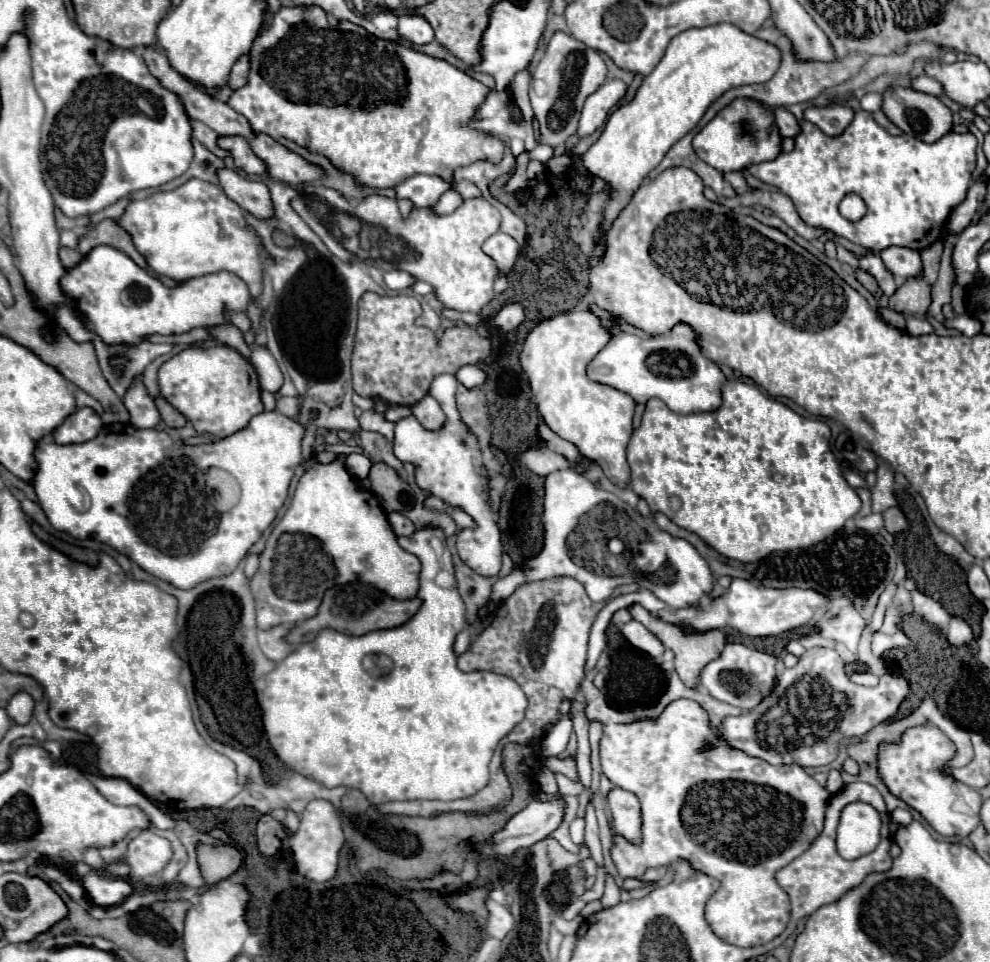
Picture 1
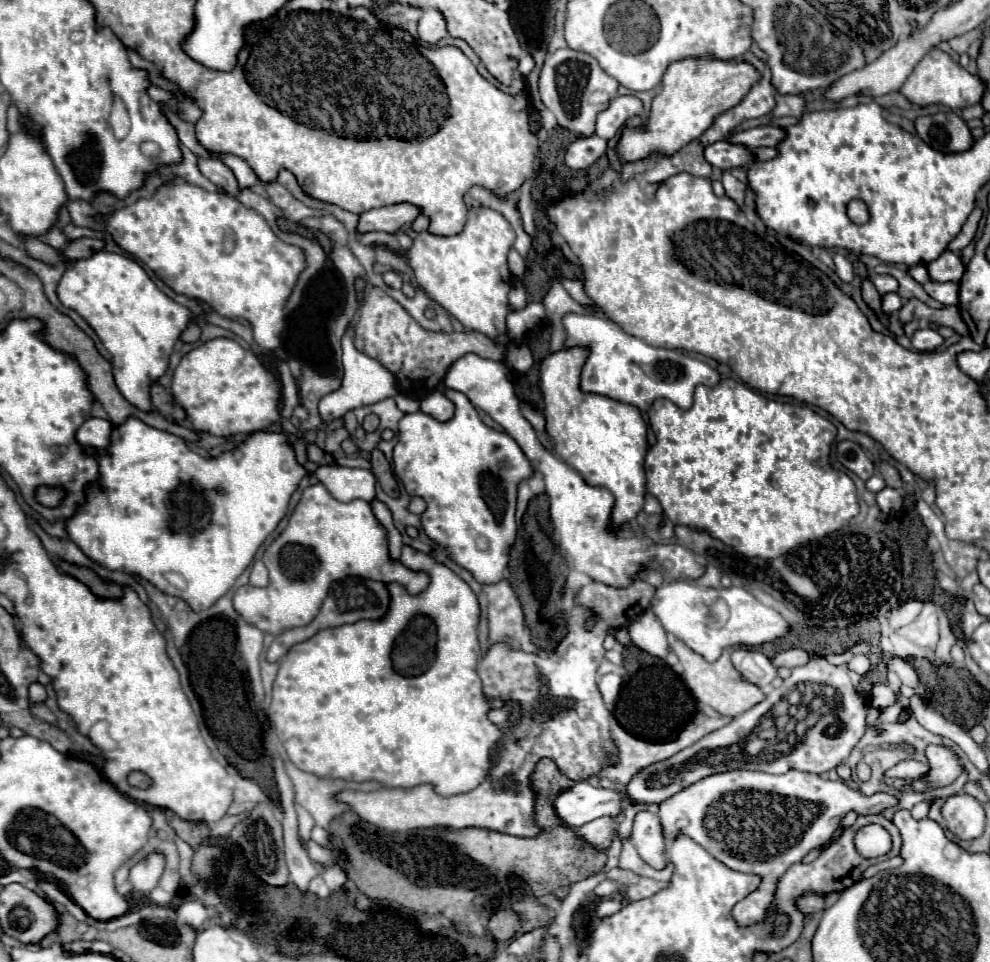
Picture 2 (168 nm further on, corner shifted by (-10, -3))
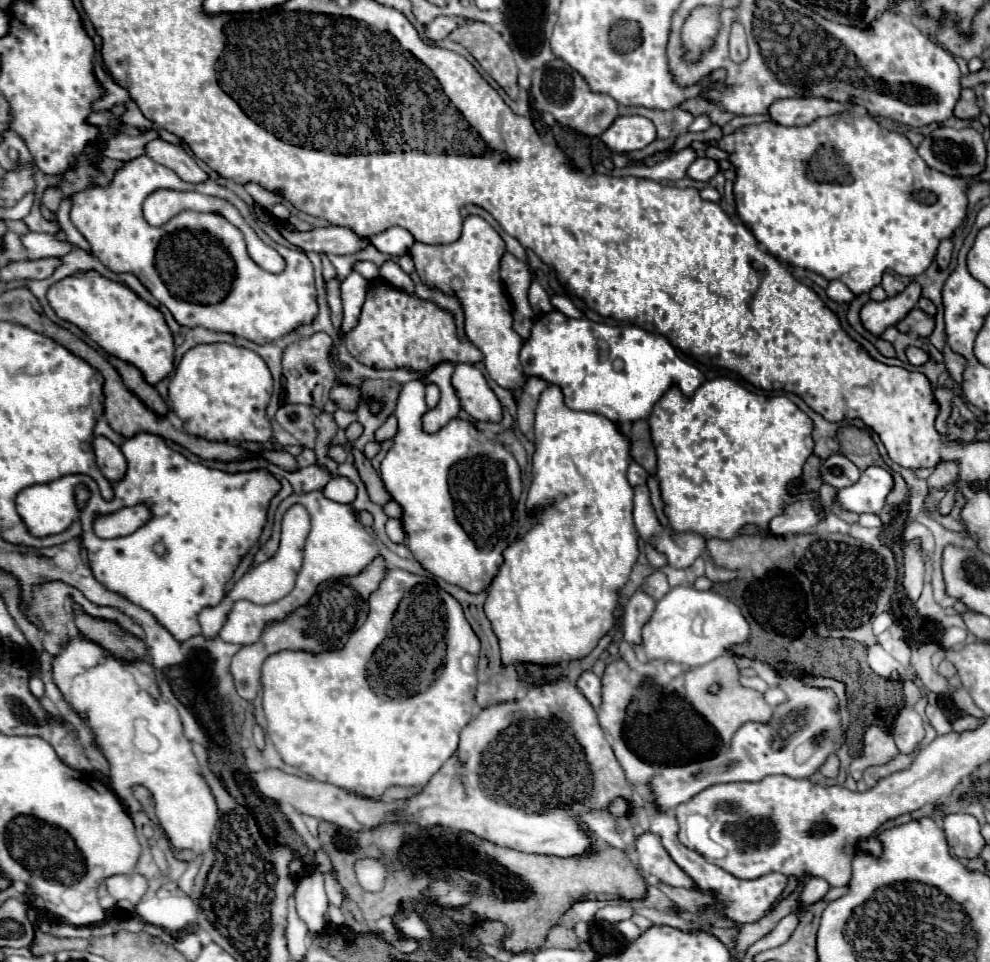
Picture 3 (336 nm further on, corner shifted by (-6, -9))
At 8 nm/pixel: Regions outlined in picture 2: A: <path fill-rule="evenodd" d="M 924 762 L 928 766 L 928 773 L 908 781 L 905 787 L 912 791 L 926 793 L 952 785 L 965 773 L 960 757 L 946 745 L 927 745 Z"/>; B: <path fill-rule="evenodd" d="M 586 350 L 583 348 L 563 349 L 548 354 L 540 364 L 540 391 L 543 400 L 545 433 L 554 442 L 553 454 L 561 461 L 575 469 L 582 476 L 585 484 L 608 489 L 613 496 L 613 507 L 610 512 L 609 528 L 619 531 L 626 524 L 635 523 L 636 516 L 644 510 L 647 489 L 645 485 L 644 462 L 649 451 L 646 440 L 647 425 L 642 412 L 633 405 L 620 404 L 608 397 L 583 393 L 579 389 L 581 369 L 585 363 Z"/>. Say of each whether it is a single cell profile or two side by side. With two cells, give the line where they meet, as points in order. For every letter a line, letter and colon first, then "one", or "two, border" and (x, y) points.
A: one
B: one

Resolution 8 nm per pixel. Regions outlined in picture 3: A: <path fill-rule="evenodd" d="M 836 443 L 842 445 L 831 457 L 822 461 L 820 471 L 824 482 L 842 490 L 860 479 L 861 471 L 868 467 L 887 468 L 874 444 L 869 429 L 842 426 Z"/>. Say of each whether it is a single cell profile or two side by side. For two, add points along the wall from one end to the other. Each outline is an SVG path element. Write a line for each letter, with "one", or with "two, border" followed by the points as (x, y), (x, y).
A: two, border (838, 450), (845, 454), (861, 470)

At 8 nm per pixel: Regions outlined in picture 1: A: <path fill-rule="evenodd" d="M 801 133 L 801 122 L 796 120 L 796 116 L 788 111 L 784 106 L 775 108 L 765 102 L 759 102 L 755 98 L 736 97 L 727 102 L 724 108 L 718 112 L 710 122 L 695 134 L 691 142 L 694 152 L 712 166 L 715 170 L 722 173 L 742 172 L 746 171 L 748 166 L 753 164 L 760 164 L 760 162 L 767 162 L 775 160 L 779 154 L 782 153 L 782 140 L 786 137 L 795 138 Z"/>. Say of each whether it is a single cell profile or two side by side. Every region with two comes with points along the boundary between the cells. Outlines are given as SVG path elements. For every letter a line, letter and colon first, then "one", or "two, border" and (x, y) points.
A: two, border (775, 108), (774, 121), (783, 137)

